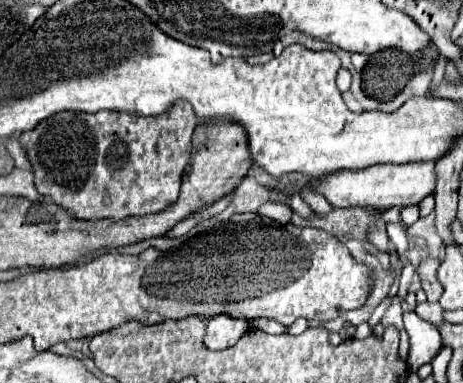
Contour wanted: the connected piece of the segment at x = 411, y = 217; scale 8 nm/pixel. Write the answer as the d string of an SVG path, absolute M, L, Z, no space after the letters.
M409 206L409 208L401 208L401 222L405 226L411 226L419 220L419 208L417 206Z

